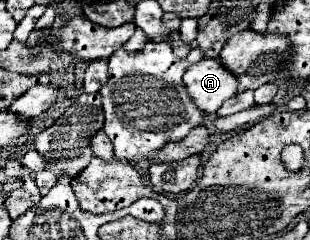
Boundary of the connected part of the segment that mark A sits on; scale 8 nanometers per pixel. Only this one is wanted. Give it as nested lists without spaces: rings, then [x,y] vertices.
[[[202,59],[190,65],[184,73],[184,85],[194,103],[206,111],[216,113],[220,105],[238,93],[238,81],[218,59]]]

